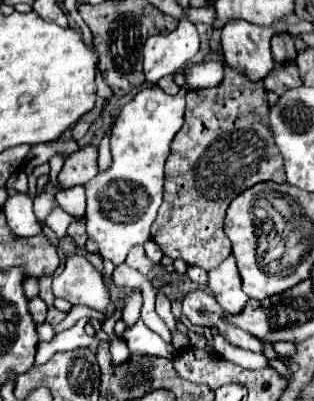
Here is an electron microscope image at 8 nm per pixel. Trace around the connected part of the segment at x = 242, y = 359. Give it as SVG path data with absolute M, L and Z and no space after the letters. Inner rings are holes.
M220 335L214 336L213 350L225 359L245 369L261 369L269 366L264 354L235 347L225 342L225 339Z

